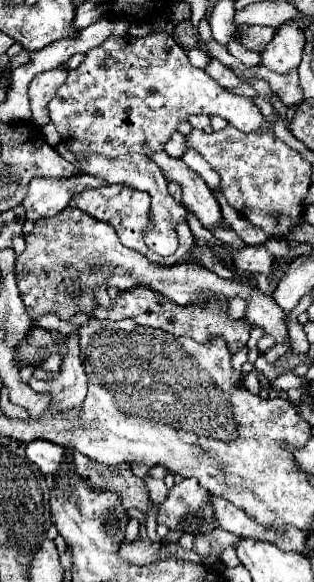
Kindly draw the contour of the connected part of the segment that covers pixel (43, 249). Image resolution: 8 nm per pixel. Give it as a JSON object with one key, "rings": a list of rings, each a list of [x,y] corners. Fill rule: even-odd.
{"rings":[[[66,208],[60,214],[52,218],[40,218],[34,224],[32,234],[26,236],[26,250],[16,260],[16,280],[30,316],[54,312],[62,320],[70,320],[76,314],[86,314],[88,318],[92,318],[96,308],[94,290],[100,284],[116,286],[118,290],[148,286],[176,304],[198,302],[198,292],[202,292],[204,296],[208,296],[210,292],[222,294],[226,298],[242,296],[248,302],[248,322],[262,326],[266,334],[272,334],[276,338],[276,342],[284,342],[288,338],[282,308],[272,298],[264,296],[258,288],[244,284],[244,280],[224,280],[214,272],[202,268],[194,260],[184,260],[174,266],[152,264],[146,256],[126,248],[118,240],[116,230],[110,224],[98,222],[76,208]],[[68,282],[78,282],[80,294],[70,294],[66,288]]]}

